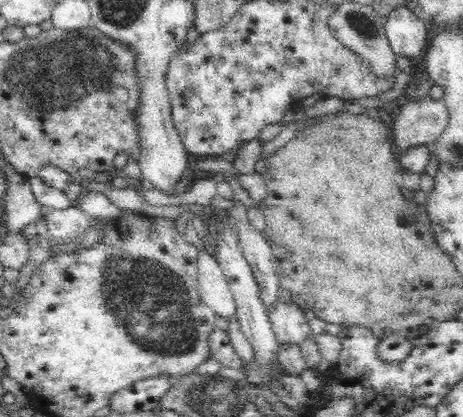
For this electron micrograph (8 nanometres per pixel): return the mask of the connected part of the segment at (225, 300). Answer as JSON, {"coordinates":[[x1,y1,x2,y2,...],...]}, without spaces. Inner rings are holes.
{"coordinates":[[206,248,199,249,197,256,197,290,199,295,203,303,208,305,217,316,229,321,235,317,236,305,221,267,206,252]]}

